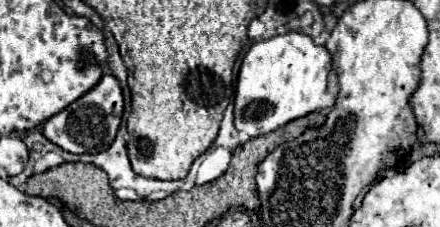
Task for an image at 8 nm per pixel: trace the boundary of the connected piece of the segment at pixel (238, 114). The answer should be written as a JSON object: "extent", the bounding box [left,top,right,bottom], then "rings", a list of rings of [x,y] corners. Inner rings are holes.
{"extent":[234,32,338,138],"rings":[[[286,32],[268,40],[252,44],[242,60],[236,100],[234,100],[234,124],[250,138],[268,134],[296,118],[334,108],[338,96],[336,70],[332,54],[326,46],[318,46],[312,36],[304,32]]]}

